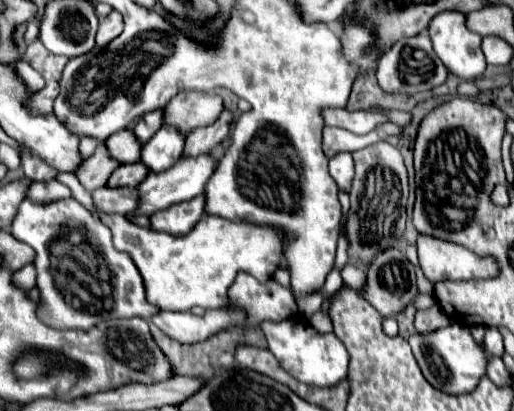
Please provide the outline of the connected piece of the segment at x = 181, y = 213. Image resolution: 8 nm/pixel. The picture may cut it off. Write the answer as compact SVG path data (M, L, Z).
M203 195L195 197L193 201L177 203L163 211L153 213L149 229L173 233L173 235L185 235L195 227L195 223L201 219L201 215L203 215Z

